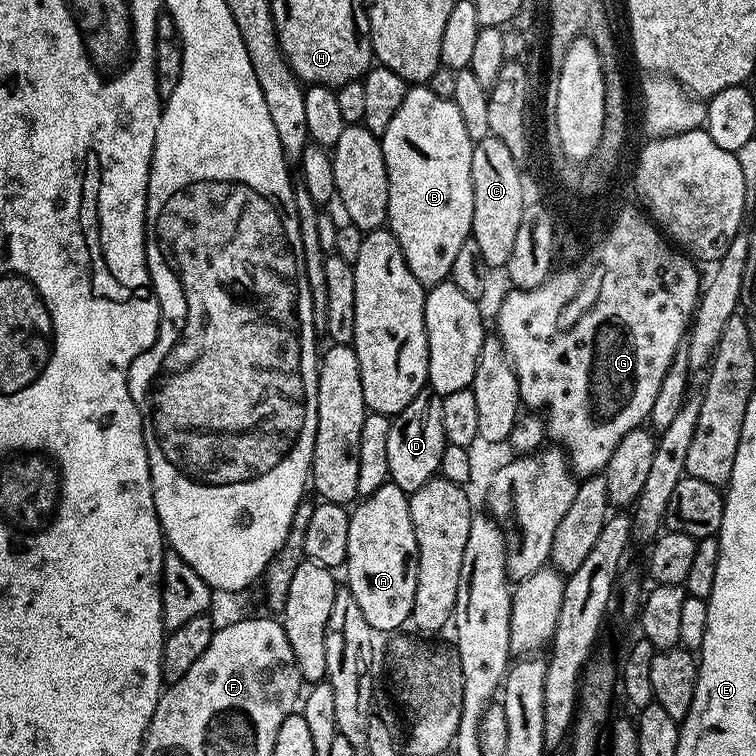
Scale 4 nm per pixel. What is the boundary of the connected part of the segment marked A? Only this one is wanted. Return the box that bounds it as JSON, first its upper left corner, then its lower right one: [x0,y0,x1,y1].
[346,484,418,634]

